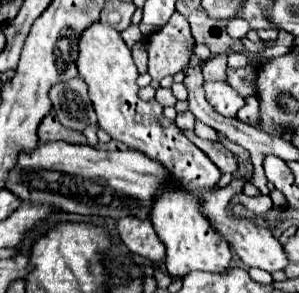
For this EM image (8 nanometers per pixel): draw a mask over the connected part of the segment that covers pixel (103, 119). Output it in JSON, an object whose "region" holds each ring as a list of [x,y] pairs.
{"region":[[[100,23],[88,27],[80,37],[78,71],[88,83],[88,93],[100,127],[112,139],[144,153],[152,161],[158,161],[170,173],[168,183],[160,189],[150,207],[150,221],[166,245],[166,267],[170,275],[184,277],[194,269],[210,273],[226,271],[232,259],[228,241],[204,217],[202,203],[202,195],[216,189],[222,173],[208,157],[202,155],[200,149],[196,149],[196,145],[176,127],[174,121],[164,117],[162,105],[156,99],[140,99],[140,87],[136,85],[138,71],[132,61],[132,51],[120,33]]]}

